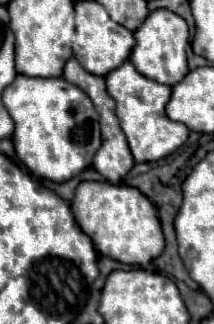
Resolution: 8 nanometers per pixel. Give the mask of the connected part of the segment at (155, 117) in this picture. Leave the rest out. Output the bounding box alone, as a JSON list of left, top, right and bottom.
[105,61,189,163]

